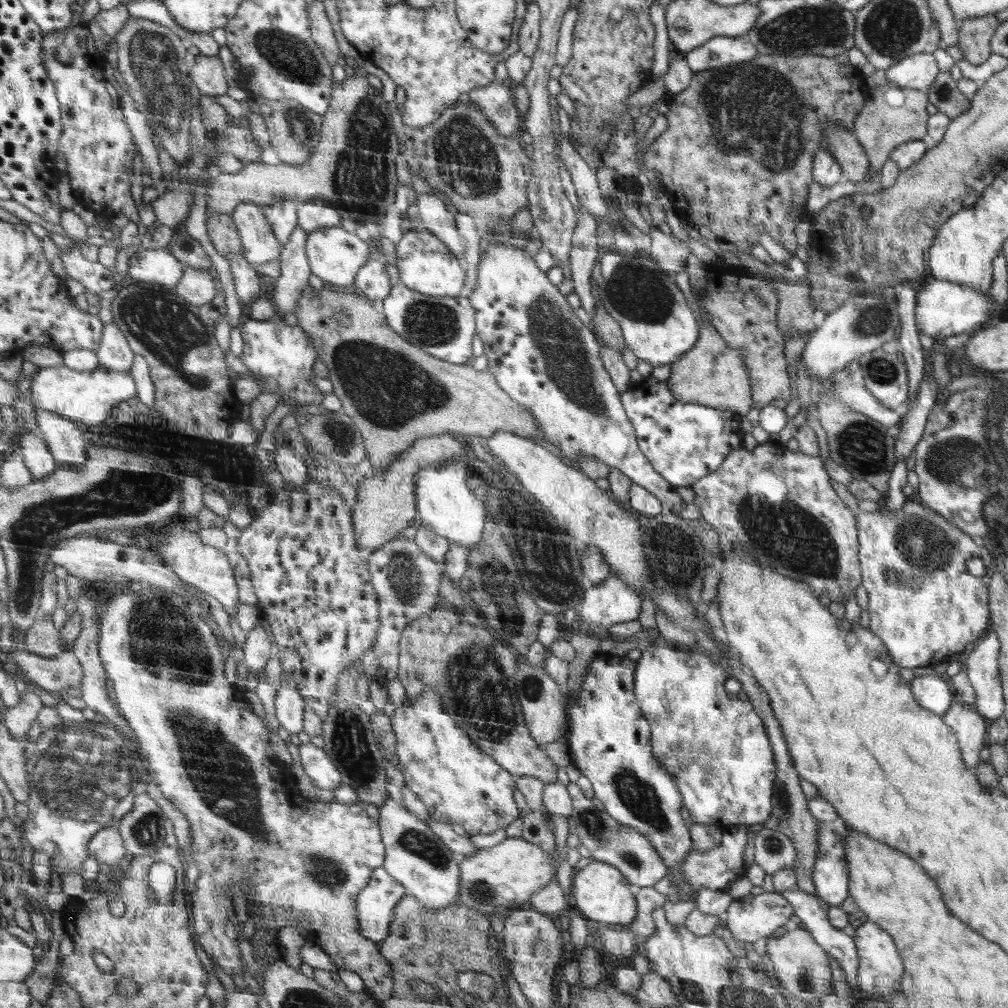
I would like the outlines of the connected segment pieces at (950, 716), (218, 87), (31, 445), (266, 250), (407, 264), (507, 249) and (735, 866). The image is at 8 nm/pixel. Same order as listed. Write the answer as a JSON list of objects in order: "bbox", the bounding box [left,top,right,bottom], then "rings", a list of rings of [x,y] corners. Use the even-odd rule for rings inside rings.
[{"bbox":[941,698,986,771],"rings":[[[958,698],[952,701],[948,710],[941,714],[944,721],[953,728],[957,735],[957,741],[964,754],[965,765],[970,771],[976,771],[980,765],[980,750],[986,742],[986,722],[980,714],[972,712],[968,704],[959,701]]]},{"bbox":[191,54,230,96],"rings":[[[200,54],[191,70],[193,82],[204,95],[224,96],[230,90],[225,62],[219,56]]]},{"bbox":[19,431,61,481],"rings":[[[24,431],[19,445],[36,481],[45,480],[59,469],[61,463],[55,459],[50,445],[42,436]]]},{"bbox":[233,202,283,265],"rings":[[[242,202],[233,218],[243,238],[244,255],[251,265],[280,259],[283,246],[273,235],[272,227],[266,223],[262,206]]]},{"bbox":[395,227,464,297],"rings":[[[413,227],[402,235],[395,249],[399,282],[404,286],[431,297],[460,295],[464,284],[464,270],[460,268],[456,256],[434,233],[421,227]]]},{"bbox":[466,237,684,510],"rings":[[[495,237],[488,245],[484,258],[476,270],[474,289],[466,295],[475,310],[475,325],[478,338],[482,340],[484,355],[488,357],[487,368],[496,375],[497,382],[514,402],[528,407],[541,427],[543,438],[554,444],[572,462],[581,456],[593,456],[613,469],[623,472],[631,478],[633,484],[645,487],[650,494],[661,499],[666,510],[679,510],[684,499],[663,475],[658,474],[637,442],[636,428],[625,413],[621,402],[621,391],[612,386],[612,376],[606,370],[598,342],[594,334],[568,306],[566,296],[558,292],[558,288],[544,271],[538,269],[534,257],[529,256],[523,248],[515,247],[509,240]]]},{"bbox":[684,825,747,895],"rings":[[[736,825],[730,832],[722,836],[720,846],[707,851],[693,850],[688,854],[684,862],[685,878],[688,878],[689,886],[693,887],[696,895],[700,888],[710,890],[725,890],[735,880],[744,876],[744,846],[746,846],[747,825]]]}]

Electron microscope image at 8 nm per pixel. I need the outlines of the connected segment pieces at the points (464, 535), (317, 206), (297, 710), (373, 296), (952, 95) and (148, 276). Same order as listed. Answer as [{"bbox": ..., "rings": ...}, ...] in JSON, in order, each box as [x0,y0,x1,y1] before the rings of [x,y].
[{"bbox":[414,459,486,548],"rings":[[[465,459],[450,462],[446,466],[425,466],[416,474],[414,496],[417,518],[422,524],[432,527],[451,543],[458,543],[466,548],[478,545],[483,537],[482,526],[486,522],[486,512],[481,499],[468,485],[468,466]]]},{"bbox":[297,197,341,232],"rings":[[[314,197],[297,207],[297,219],[304,232],[341,226],[340,216],[326,198]]]},{"bbox":[274,684,306,734],"rings":[[[284,684],[278,689],[274,708],[277,719],[290,734],[298,734],[304,730],[304,714],[306,701],[296,690]]]},{"bbox":[354,258,390,301],"rings":[[[371,258],[361,268],[361,272],[357,274],[357,280],[354,286],[359,294],[367,296],[371,301],[379,301],[389,296],[390,282],[388,282],[388,274],[382,262],[378,262],[376,258]]]},{"bbox":[926,72,971,119],"rings":[[[950,72],[938,75],[937,81],[926,92],[929,102],[951,119],[970,109],[971,100],[958,91],[957,82],[952,79]]]},{"bbox":[128,248,186,289],"rings":[[[141,248],[130,258],[128,273],[138,281],[158,283],[176,289],[184,278],[186,266],[168,248]]]}]

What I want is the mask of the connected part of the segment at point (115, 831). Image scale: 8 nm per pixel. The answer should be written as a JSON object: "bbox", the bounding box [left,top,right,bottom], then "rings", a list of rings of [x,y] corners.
{"bbox":[91,827,127,865],"rings":[[[106,827],[91,843],[91,855],[107,865],[118,864],[127,852],[119,827]]]}

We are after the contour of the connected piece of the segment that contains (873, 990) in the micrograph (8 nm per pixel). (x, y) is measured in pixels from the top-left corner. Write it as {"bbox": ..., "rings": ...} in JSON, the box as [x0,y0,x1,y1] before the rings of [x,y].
{"bbox":[853,921,904,998],"rings":[[[865,921],[853,931],[853,939],[859,958],[857,986],[860,989],[860,995],[867,993],[870,994],[870,998],[873,994],[875,994],[874,998],[882,998],[882,995],[892,998],[892,995],[901,991],[900,979],[904,970],[902,970],[902,959],[898,954],[898,948],[894,946],[895,942],[892,936],[879,923],[872,921]]]}

